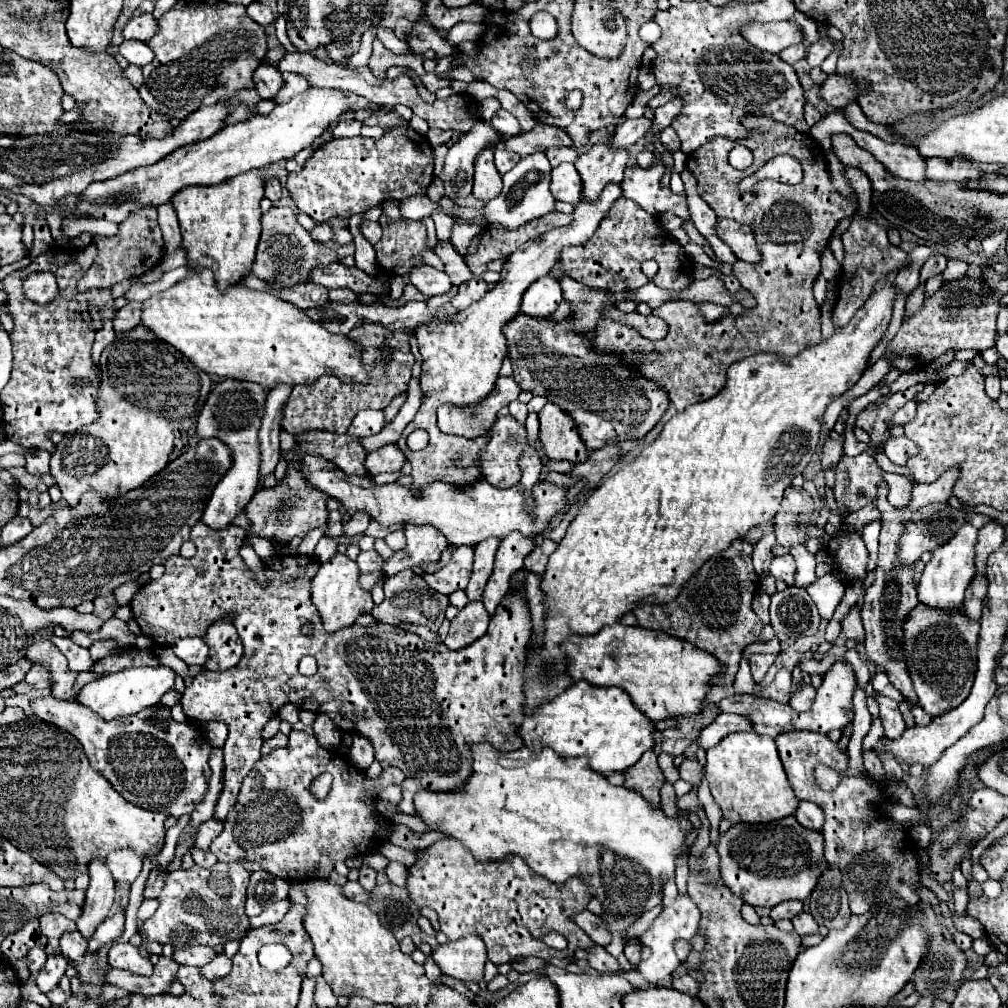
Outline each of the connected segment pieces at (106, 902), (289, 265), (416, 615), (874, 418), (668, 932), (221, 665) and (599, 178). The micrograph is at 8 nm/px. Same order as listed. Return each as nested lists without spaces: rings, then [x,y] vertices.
[[[94,859],[88,865],[88,871],[90,871],[90,885],[86,889],[84,913],[76,921],[78,931],[82,931],[86,939],[90,939],[98,923],[102,923],[114,901],[114,877],[106,867],[106,859]]]
[[[270,207],[270,211],[262,215],[262,237],[258,243],[256,259],[252,263],[252,273],[256,277],[266,281],[280,281],[282,285],[292,285],[296,281],[304,283],[314,267],[334,261],[336,253],[314,241],[310,233],[296,221],[296,213],[290,207]]]
[[[402,571],[398,575],[388,577],[384,583],[384,595],[386,599],[378,607],[372,609],[372,615],[378,623],[396,625],[400,621],[408,621],[408,623],[426,625],[432,631],[438,631],[440,623],[444,621],[444,609],[448,605],[448,595],[438,595],[436,591],[430,591],[430,587],[426,587],[426,581],[414,571]]]
[[[912,385],[906,391],[898,391],[898,393],[890,393],[884,397],[884,401],[880,403],[872,403],[866,405],[858,415],[856,415],[856,427],[862,427],[864,431],[868,431],[872,435],[870,447],[878,447],[882,449],[884,439],[890,437],[888,429],[893,426],[891,419],[894,411],[898,407],[902,407],[906,401],[916,401],[914,395],[918,391],[922,391],[922,385]]]
[[[680,893],[670,905],[666,905],[660,915],[654,919],[652,927],[640,935],[640,943],[642,945],[648,945],[652,949],[652,955],[650,959],[642,961],[638,965],[638,971],[640,975],[648,981],[648,983],[656,983],[656,981],[664,981],[664,979],[672,979],[672,973],[680,967],[680,959],[674,951],[674,941],[678,939],[692,939],[694,933],[698,931],[698,923],[700,923],[700,911],[696,907],[696,903],[690,899],[688,893]]]
[[[224,615],[218,621],[214,621],[208,627],[208,633],[204,639],[210,647],[210,655],[208,655],[208,661],[204,663],[204,669],[226,671],[240,661],[242,641],[236,633],[232,615]]]
[[[614,131],[604,137],[604,141],[590,147],[590,151],[580,153],[574,161],[582,183],[584,183],[584,199],[594,201],[606,183],[622,181],[622,173],[628,163],[628,149],[614,149],[612,147]]]

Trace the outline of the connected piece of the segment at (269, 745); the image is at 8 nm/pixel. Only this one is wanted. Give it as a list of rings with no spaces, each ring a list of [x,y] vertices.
[[[276,733],[272,739],[268,739],[268,741],[264,741],[264,747],[262,747],[262,753],[270,753],[274,747],[286,747],[288,745],[288,735],[284,735],[284,733]]]

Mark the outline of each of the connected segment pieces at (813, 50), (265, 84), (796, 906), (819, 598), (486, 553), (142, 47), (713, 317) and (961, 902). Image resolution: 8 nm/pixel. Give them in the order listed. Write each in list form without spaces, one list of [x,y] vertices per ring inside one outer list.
[[[818,37],[816,43],[812,43],[812,47],[808,49],[808,63],[810,67],[820,67],[820,63],[828,57],[828,53],[832,51],[832,41],[828,37]]]
[[[260,65],[254,71],[254,85],[262,99],[272,99],[282,87],[282,75],[272,65]]]
[[[782,901],[782,903],[778,903],[770,911],[770,917],[774,921],[778,921],[778,919],[792,919],[794,915],[802,913],[802,909],[804,909],[804,903],[802,901]]]
[[[832,573],[816,579],[812,585],[806,587],[806,591],[810,593],[812,601],[814,601],[816,607],[818,607],[818,613],[822,619],[830,621],[838,603],[842,601],[844,597],[844,583],[838,581]]]
[[[490,537],[482,543],[476,545],[476,557],[474,557],[474,571],[470,577],[470,583],[466,587],[468,599],[482,599],[482,591],[484,585],[492,573],[492,565],[494,565],[494,555],[498,551],[500,539],[498,537]]]
[[[124,41],[120,45],[120,55],[132,65],[146,65],[154,59],[152,49],[144,41]]]
[[[702,303],[700,304],[700,310],[702,311],[702,315],[704,315],[704,319],[710,322],[717,321],[728,312],[727,308],[714,303]]]
[[[954,887],[952,889],[952,901],[954,901],[954,909],[964,915],[966,913],[966,903],[968,903],[968,891],[960,889],[960,887]]]

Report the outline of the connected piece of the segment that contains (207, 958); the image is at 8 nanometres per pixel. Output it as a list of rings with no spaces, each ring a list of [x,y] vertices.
[[[196,945],[196,947],[174,951],[174,961],[180,965],[202,967],[202,965],[210,963],[214,957],[216,957],[216,951],[212,947],[206,947],[206,945]]]

